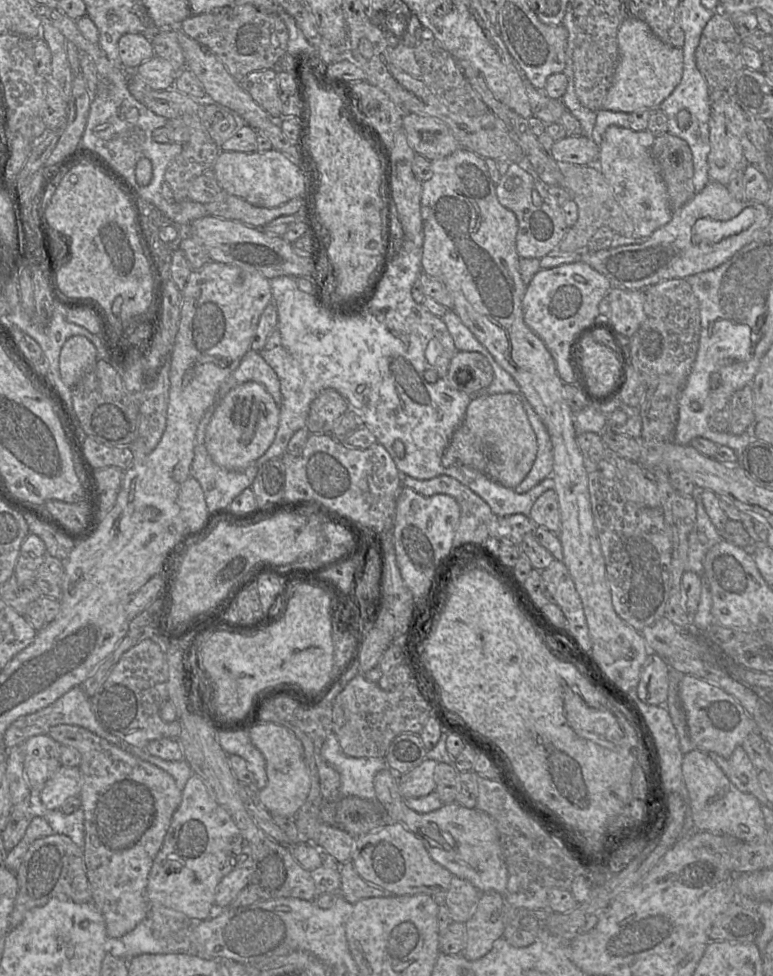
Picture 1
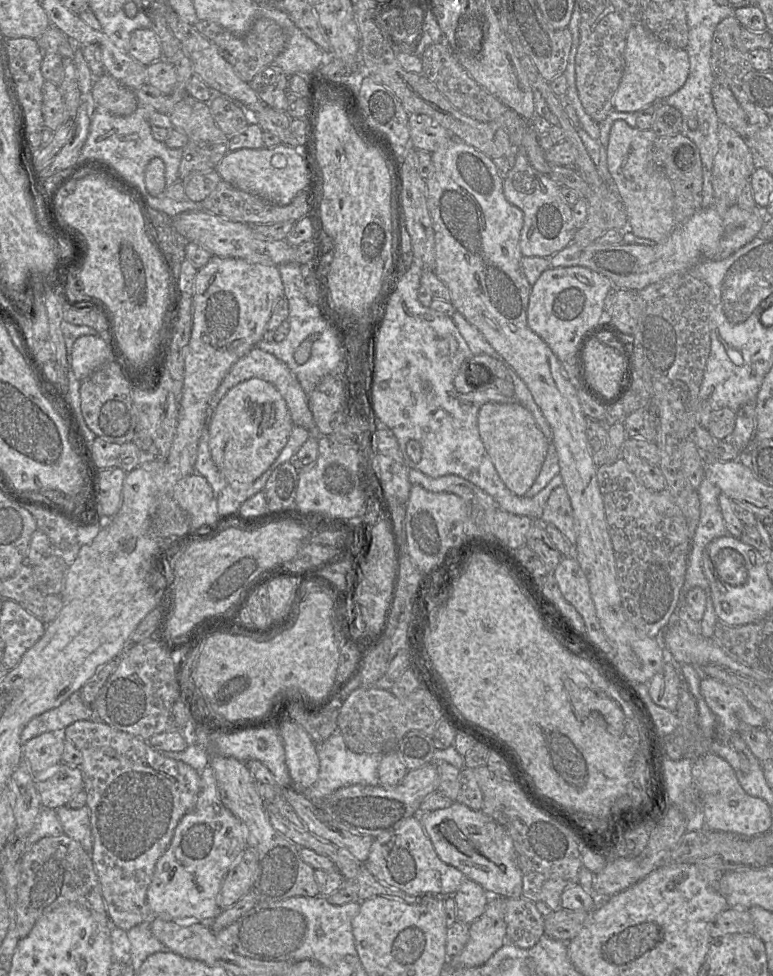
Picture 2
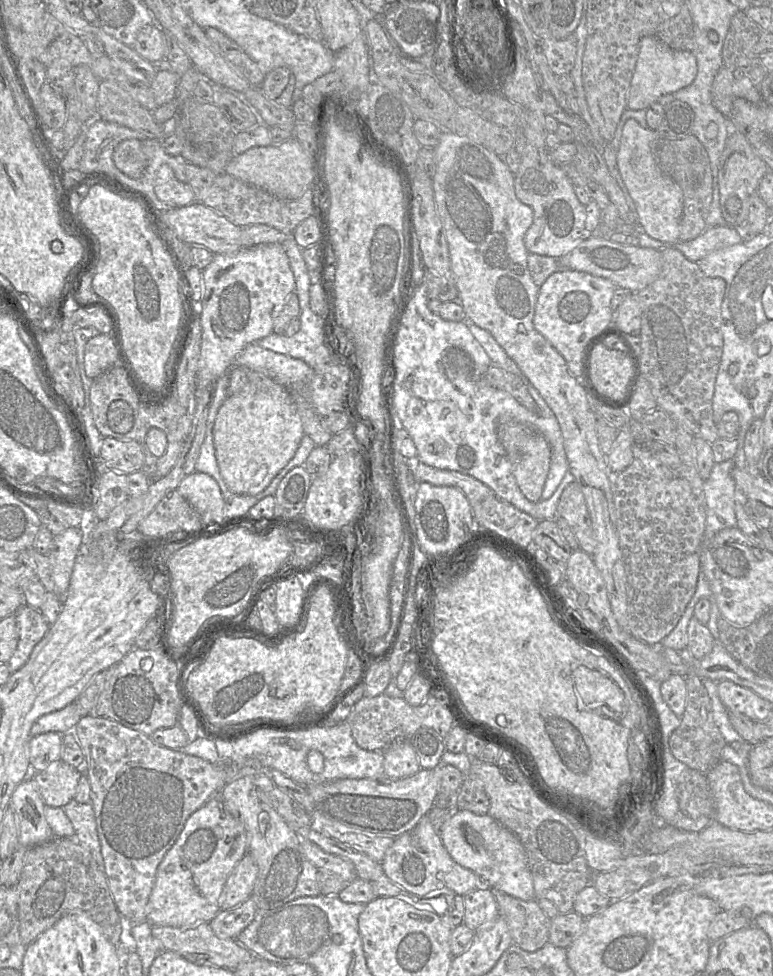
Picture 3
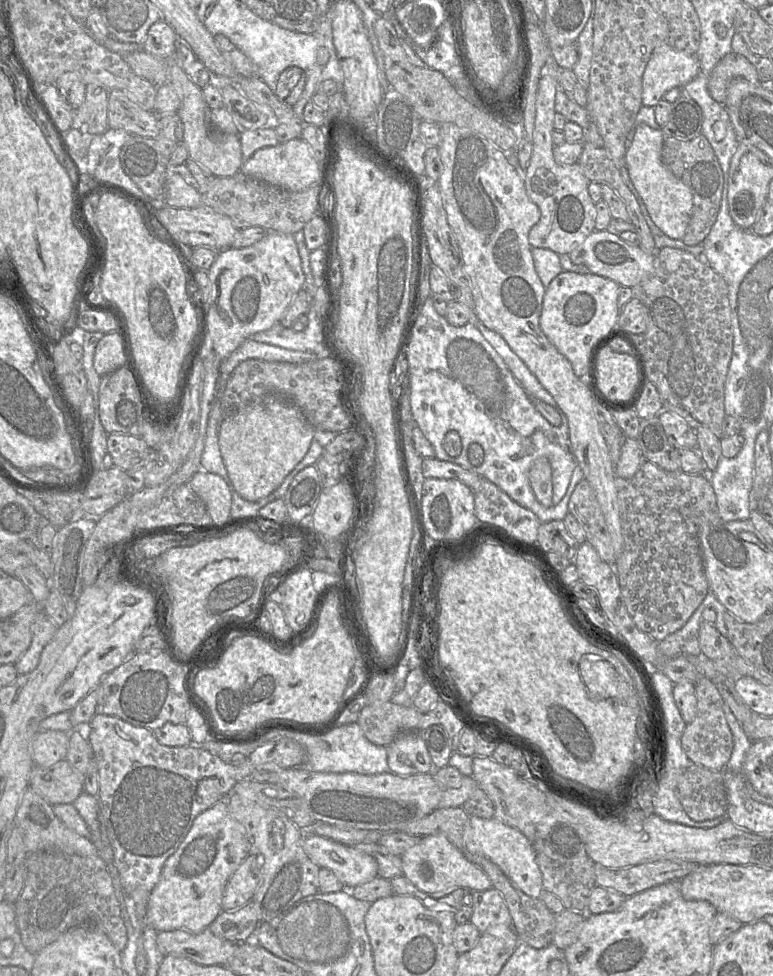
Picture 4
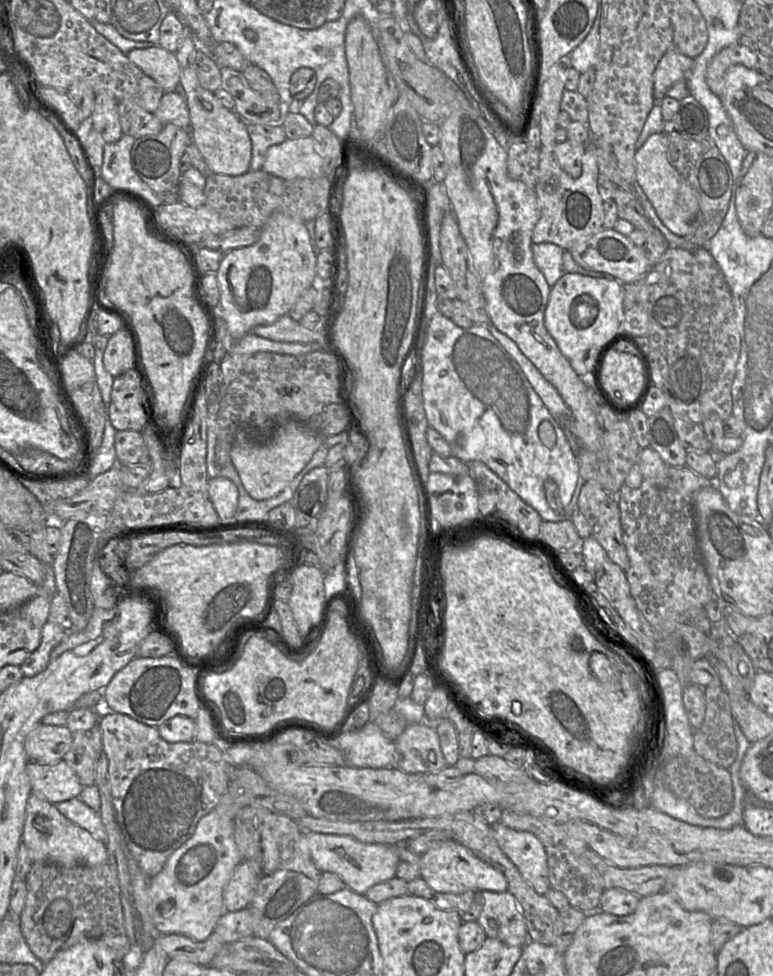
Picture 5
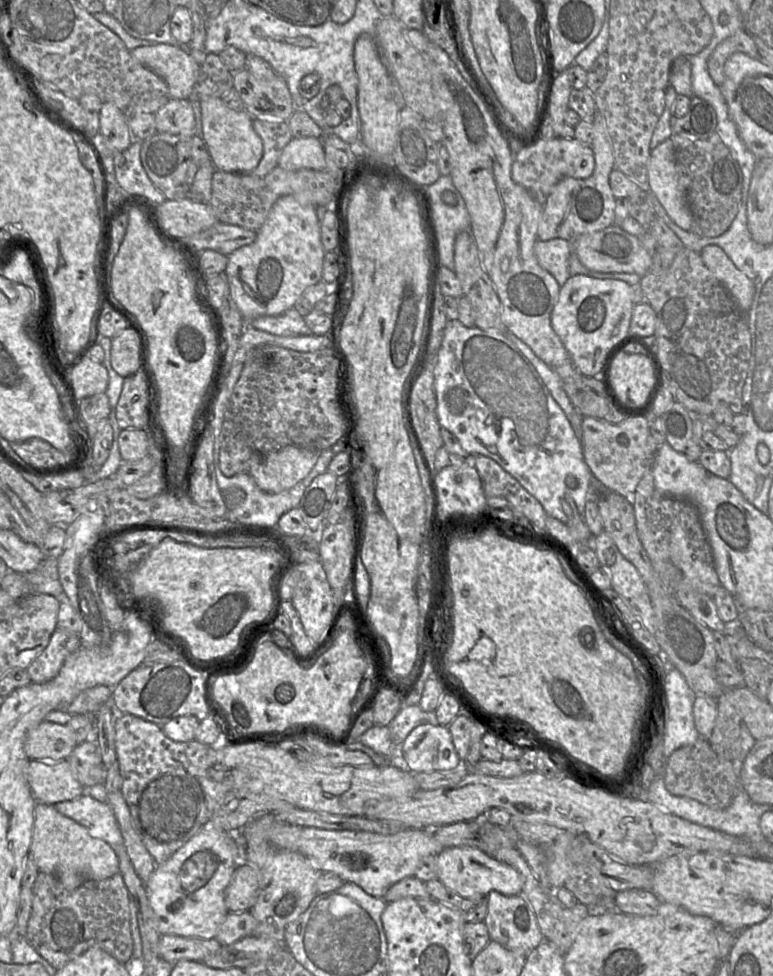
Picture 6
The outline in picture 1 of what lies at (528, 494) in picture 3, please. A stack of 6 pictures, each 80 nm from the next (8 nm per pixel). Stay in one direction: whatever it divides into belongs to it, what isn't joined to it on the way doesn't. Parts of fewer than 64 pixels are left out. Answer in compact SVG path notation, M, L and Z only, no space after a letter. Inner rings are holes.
M498 393L474 397L464 422L489 455L488 476L514 489L530 472L537 454L537 440L519 396Z

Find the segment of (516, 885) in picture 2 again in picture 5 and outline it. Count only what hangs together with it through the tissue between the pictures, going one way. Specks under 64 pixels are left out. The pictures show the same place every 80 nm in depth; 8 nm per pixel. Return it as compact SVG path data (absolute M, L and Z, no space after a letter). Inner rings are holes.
M501 823L491 825L494 837L521 877L537 894L549 889L547 855L544 846L532 833L517 831Z

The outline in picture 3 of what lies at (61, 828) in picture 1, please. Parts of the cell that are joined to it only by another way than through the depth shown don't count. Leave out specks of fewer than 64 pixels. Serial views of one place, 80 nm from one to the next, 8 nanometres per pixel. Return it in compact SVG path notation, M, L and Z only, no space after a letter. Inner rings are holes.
M73 799L63 809L73 825L74 839L91 853L99 869L103 870L104 862L92 804L81 804Z

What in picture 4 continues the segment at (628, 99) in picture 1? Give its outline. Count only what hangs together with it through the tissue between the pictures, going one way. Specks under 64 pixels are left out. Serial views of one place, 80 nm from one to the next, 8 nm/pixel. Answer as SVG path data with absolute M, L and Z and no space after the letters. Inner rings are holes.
M668 45L656 47L642 76L643 106L655 107L667 91L684 87L698 73L696 54L678 51Z

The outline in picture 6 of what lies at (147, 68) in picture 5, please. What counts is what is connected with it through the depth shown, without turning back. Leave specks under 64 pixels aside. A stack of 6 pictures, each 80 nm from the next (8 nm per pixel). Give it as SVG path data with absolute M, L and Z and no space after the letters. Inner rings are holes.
M170 44L137 47L131 55L167 84L171 99L188 100L199 81L200 61L185 49Z

